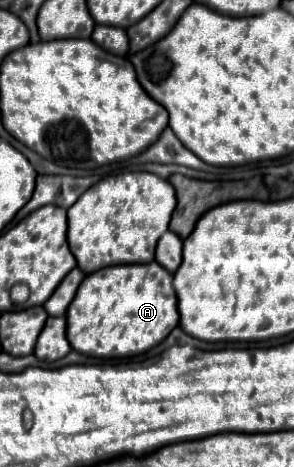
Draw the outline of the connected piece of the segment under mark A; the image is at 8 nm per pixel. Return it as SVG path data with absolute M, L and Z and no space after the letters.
M157 261L145 265L113 265L103 267L83 279L73 303L67 309L67 339L71 347L89 357L125 359L135 357L159 345L173 327L179 323L177 297L173 291L173 275L167 273Z

